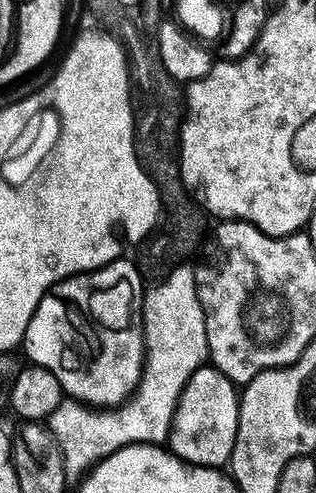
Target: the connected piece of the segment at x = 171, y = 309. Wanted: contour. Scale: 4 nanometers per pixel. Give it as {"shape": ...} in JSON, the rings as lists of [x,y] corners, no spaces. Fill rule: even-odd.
{"shape":[[[191,265],[174,268],[170,276],[159,279],[144,291],[144,344],[146,359],[144,375],[132,397],[117,408],[93,408],[75,400],[64,400],[46,419],[46,425],[52,431],[62,448],[64,466],[69,475],[80,476],[100,459],[110,456],[127,446],[150,446],[167,443],[168,433],[172,430],[172,421],[178,400],[198,367],[209,361],[206,344],[206,320],[202,304],[198,300],[196,272]]]}

